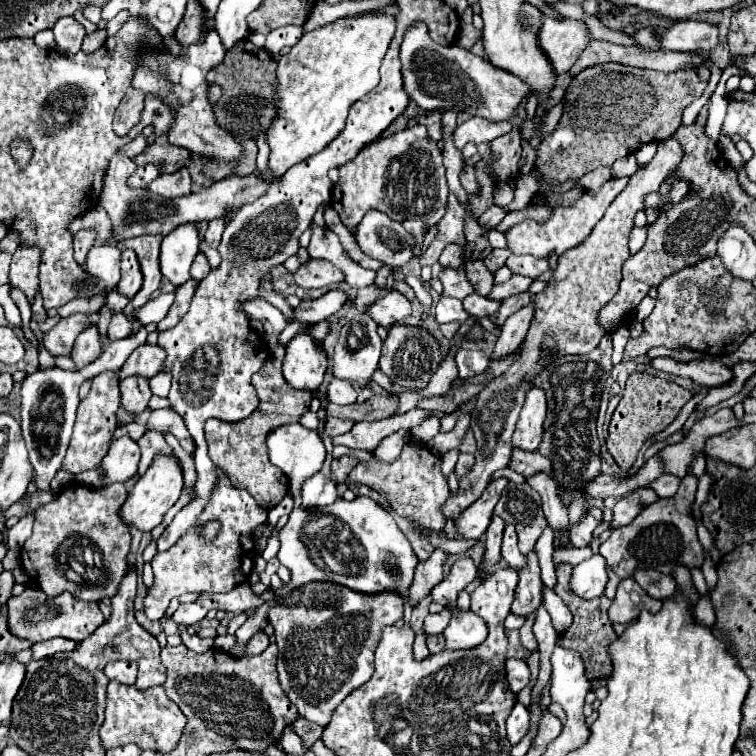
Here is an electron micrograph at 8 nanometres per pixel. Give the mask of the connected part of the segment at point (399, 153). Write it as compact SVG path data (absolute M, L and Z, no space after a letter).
M414 125L406 127L394 135L388 135L384 139L378 139L370 143L358 157L346 165L340 167L340 179L332 187L332 199L330 205L340 215L342 223L346 227L354 227L366 209L378 209L386 213L390 219L400 221L408 233L412 233L416 239L424 239L426 231L434 227L446 213L446 201L448 201L448 185L444 177L444 165L442 165L442 153L436 147L434 141L430 141L426 127Z

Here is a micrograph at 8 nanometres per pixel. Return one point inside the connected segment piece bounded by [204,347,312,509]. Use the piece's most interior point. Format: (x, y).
(241, 446)

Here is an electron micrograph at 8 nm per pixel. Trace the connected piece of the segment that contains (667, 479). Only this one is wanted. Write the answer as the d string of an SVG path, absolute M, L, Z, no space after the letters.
M662 475L658 477L656 481L652 481L652 485L648 485L658 497L670 497L672 493L678 491L678 485L680 485L680 479L678 477L672 477L672 475Z

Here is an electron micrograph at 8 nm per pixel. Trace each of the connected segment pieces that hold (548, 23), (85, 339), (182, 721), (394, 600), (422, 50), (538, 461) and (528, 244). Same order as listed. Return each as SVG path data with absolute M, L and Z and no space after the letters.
M544 17L542 27L536 33L536 39L538 47L550 61L554 75L562 75L574 65L578 53L582 53L586 41L590 41L592 35L582 21L576 19L558 21Z
M90 325L86 331L78 335L70 357L76 363L76 369L82 369L88 363L92 363L98 355L100 355L100 335L96 331L96 325Z
M112 681L108 685L108 697L106 697L106 721L99 731L102 745L106 749L120 747L126 743L136 743L140 749L152 749L160 753L170 753L176 749L182 729L186 725L186 717L178 709L178 705L172 705L166 697L162 687L152 689L138 689L128 687L122 683Z
M330 581L306 583L300 587L300 601L296 605L270 609L268 621L274 627L274 637L278 645L278 681L288 699L298 707L300 717L326 727L330 723L332 711L342 703L350 691L368 683L374 673L374 649L380 641L382 627L394 625L402 619L402 597L398 593L354 593L344 585L334 585Z
M416 21L414 27L404 33L400 59L406 93L410 93L410 99L424 111L456 109L498 123L508 121L530 93L530 85L520 77L494 67L490 61L474 55L472 51L466 51L456 43L450 47L438 45L430 39L428 27L422 21Z
M512 449L512 457L510 457L508 467L522 473L524 477L532 477L534 473L546 473L546 475L552 477L550 459L546 455L542 455L542 453L538 453L538 451L526 453L522 449Z
M629 178L610 179L606 181L598 191L592 191L592 189L584 189L580 199L574 203L574 205L560 205L560 203L552 203L552 201L544 201L540 199L540 195L532 195L532 201L534 205L546 205L550 207L552 215L548 221L544 223L538 223L534 219L524 219L520 221L518 225L510 227L506 231L506 247L514 253L514 255L532 255L532 257L550 257L550 255L560 255L576 245L580 245L594 229L594 225L604 217L608 205L616 199L616 195L619 195L624 191L626 185L628 185Z

